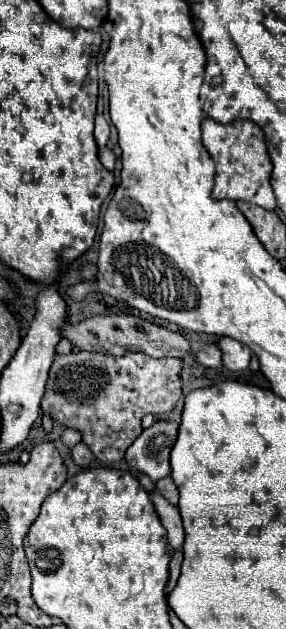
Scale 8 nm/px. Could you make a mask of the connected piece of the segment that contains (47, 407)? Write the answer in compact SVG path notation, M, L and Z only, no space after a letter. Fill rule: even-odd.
M91 351L55 355L41 409L61 425L77 429L101 465L113 465L123 461L127 447L141 435L141 419L147 413L169 413L181 399L181 369L181 359L153 359L145 353L121 357Z

